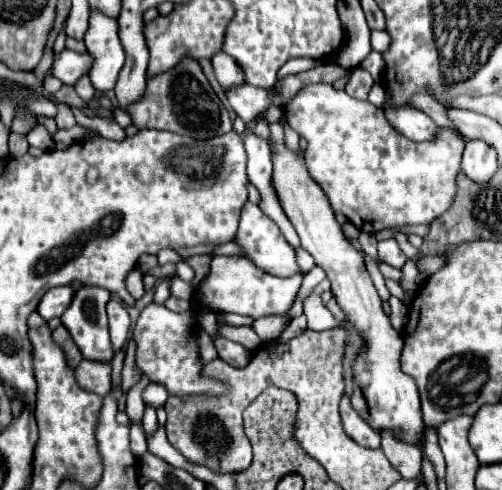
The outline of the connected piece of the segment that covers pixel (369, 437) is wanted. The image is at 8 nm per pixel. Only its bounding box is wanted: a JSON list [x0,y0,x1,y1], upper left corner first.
[339,396,381,448]

